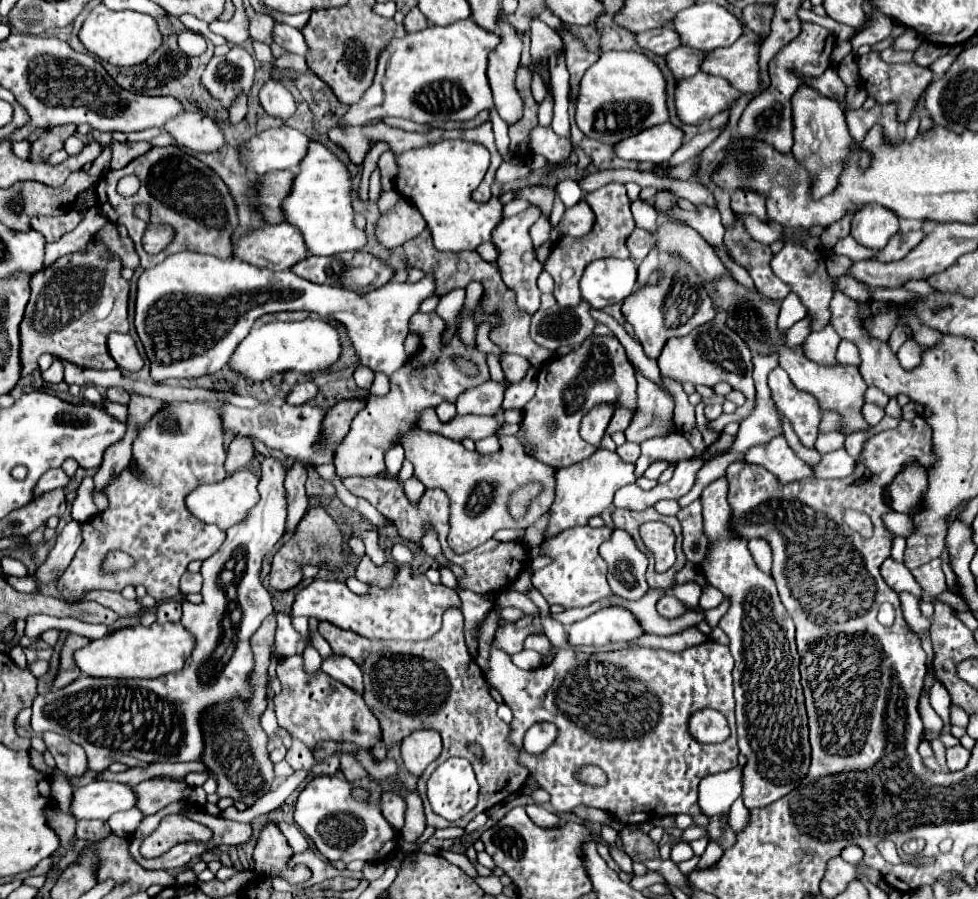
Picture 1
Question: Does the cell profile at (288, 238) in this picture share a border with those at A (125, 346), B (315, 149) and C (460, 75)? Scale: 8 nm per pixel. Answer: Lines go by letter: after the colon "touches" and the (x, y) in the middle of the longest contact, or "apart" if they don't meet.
A: apart
B: touches (300, 234)
C: apart

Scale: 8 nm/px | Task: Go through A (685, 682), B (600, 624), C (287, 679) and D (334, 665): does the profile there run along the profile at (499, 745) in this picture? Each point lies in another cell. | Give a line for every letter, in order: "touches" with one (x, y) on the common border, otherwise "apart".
A: touches (517, 750)
B: apart
C: touches (373, 715)
D: touches (362, 678)

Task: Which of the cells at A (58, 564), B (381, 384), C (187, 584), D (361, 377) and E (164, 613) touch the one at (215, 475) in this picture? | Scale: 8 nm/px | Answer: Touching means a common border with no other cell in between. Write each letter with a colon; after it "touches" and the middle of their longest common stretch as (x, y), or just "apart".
A: touches (75, 552)
B: apart
C: touches (179, 583)
D: apart
E: touches (168, 599)

